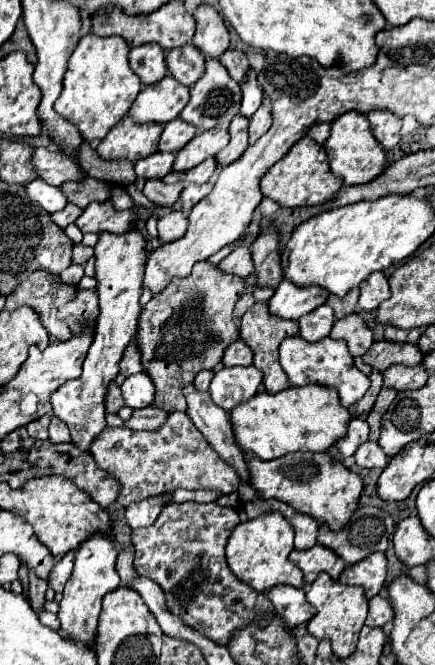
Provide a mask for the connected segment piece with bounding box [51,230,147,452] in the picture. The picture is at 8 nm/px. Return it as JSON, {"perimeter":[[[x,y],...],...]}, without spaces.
{"perimeter":[[[131,230],[129,234],[99,234],[99,242],[95,246],[95,258],[97,258],[97,292],[99,292],[99,308],[101,314],[97,318],[95,328],[95,340],[89,348],[89,354],[83,362],[83,374],[77,380],[65,382],[53,396],[53,414],[61,418],[69,430],[73,444],[89,452],[89,446],[101,430],[107,428],[105,420],[105,394],[109,390],[109,384],[119,374],[119,362],[123,358],[125,348],[131,344],[131,340],[137,334],[137,322],[141,314],[139,296],[143,292],[143,268],[145,268],[145,238],[139,230]]]}

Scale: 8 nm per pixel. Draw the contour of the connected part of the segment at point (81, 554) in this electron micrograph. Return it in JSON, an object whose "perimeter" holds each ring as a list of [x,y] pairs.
{"perimeter":[[[91,534],[75,552],[75,568],[71,578],[65,584],[63,600],[59,608],[61,630],[71,634],[73,640],[81,640],[83,644],[91,644],[97,632],[97,618],[101,612],[101,598],[119,588],[119,574],[115,570],[117,546],[111,534]]]}

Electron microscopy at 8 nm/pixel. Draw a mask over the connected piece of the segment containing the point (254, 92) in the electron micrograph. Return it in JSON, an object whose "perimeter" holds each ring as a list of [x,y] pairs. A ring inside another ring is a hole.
{"perimeter":[[[249,68],[249,74],[245,78],[245,82],[241,84],[243,90],[243,102],[241,102],[241,114],[243,116],[253,116],[253,112],[261,106],[261,98],[263,98],[263,90],[257,86],[255,80],[255,70]]]}

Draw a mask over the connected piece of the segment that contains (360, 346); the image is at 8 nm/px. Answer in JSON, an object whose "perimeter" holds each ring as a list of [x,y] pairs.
{"perimeter":[[[349,314],[341,320],[335,320],[329,336],[333,340],[345,340],[351,356],[363,356],[373,344],[373,334],[359,314]]]}

